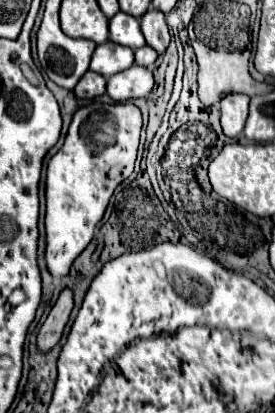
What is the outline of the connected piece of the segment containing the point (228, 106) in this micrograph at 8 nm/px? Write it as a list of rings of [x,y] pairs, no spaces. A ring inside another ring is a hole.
[[[231,93],[221,99],[221,127],[227,137],[237,137],[247,121],[247,95]]]

